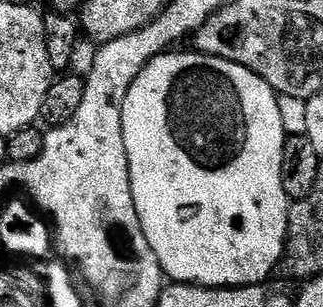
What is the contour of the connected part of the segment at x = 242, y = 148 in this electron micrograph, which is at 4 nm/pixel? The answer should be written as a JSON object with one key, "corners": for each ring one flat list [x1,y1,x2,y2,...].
{"corners":[[195,51,189,53,180,53,177,57,173,55,164,55,159,59,153,59,145,65,144,70,137,75,134,83,129,87,128,94,124,100,122,111,122,131,124,132,124,142,126,143,126,159,128,160,128,170,130,171,130,187,134,195,134,207,138,211,138,219,142,231,146,235,146,243,150,243,150,247,154,251,154,255,158,259,158,263,163,267,165,274,173,282,187,283,190,285,199,285,205,289,240,289,244,285,258,285,269,280,268,277,281,264,284,256,284,247,288,239,288,215,290,212,290,198,286,195,284,184,282,183,282,167,284,166,284,143,286,140,286,132,284,133,284,113,280,110,281,98,276,90,270,87,270,83,263,81,258,75,254,75,254,71,250,71,246,67,242,67,233,61,227,61,221,57,206,57]]}

